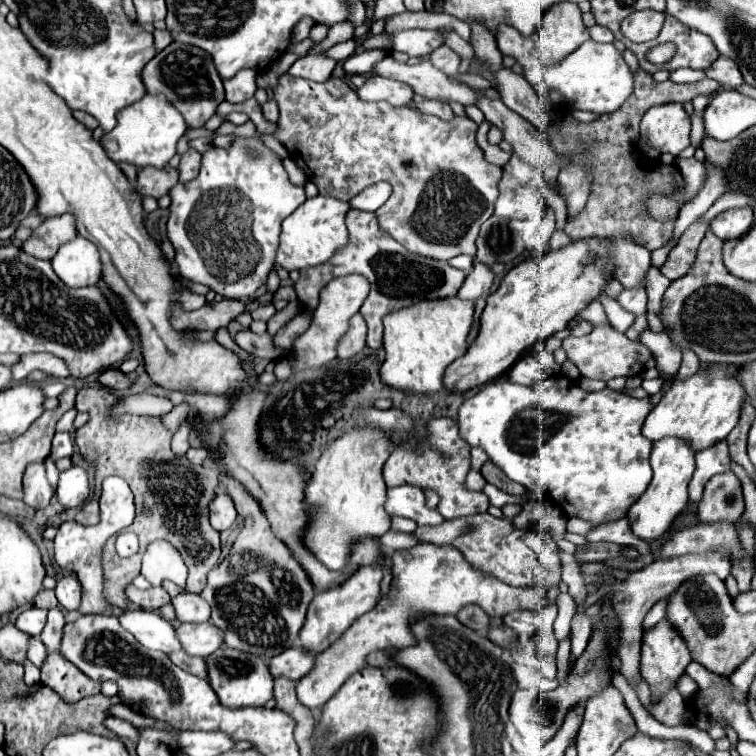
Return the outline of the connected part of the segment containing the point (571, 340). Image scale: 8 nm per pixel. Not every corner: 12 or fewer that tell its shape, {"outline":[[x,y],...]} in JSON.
{"outline":[[610,322],[562,342],[584,378],[638,376],[652,352]]}

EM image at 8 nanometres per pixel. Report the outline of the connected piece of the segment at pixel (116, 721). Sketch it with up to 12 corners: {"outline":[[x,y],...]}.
{"outline":[[106,718],[104,726],[120,738],[138,740],[134,726],[120,718]]}

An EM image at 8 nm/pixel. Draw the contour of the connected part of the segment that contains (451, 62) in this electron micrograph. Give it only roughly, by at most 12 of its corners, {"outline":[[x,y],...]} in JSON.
{"outline":[[448,46],[428,56],[448,76],[458,74],[460,56]]}

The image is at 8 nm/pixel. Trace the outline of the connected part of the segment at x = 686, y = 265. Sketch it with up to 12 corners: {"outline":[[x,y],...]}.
{"outline":[[708,224],[686,228],[660,272],[678,280],[692,268]]}

